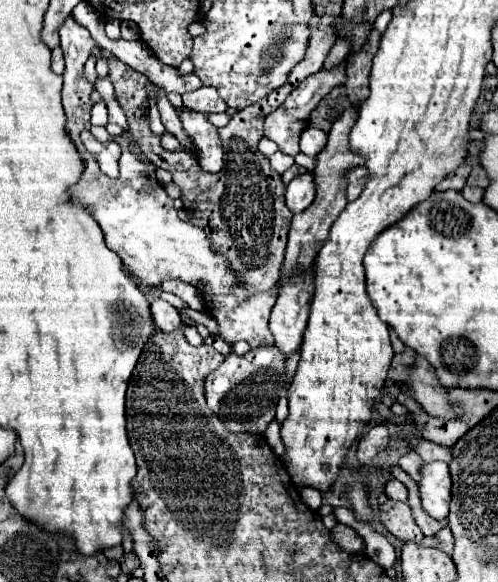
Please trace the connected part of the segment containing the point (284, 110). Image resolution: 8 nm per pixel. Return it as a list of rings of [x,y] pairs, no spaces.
[[[338,65],[338,67],[332,69],[332,71],[324,71],[324,69],[322,69],[322,71],[306,77],[304,83],[300,83],[300,85],[288,95],[288,99],[286,99],[276,111],[272,111],[272,113],[266,117],[266,121],[264,121],[264,135],[266,135],[268,139],[272,139],[272,141],[280,147],[280,151],[284,151],[286,155],[296,155],[296,153],[300,153],[298,139],[300,139],[300,133],[308,127],[306,123],[308,123],[308,117],[310,117],[312,109],[320,103],[320,99],[322,99],[324,95],[328,95],[336,85],[340,85],[340,83],[344,83],[344,81],[346,81],[344,65]]]

